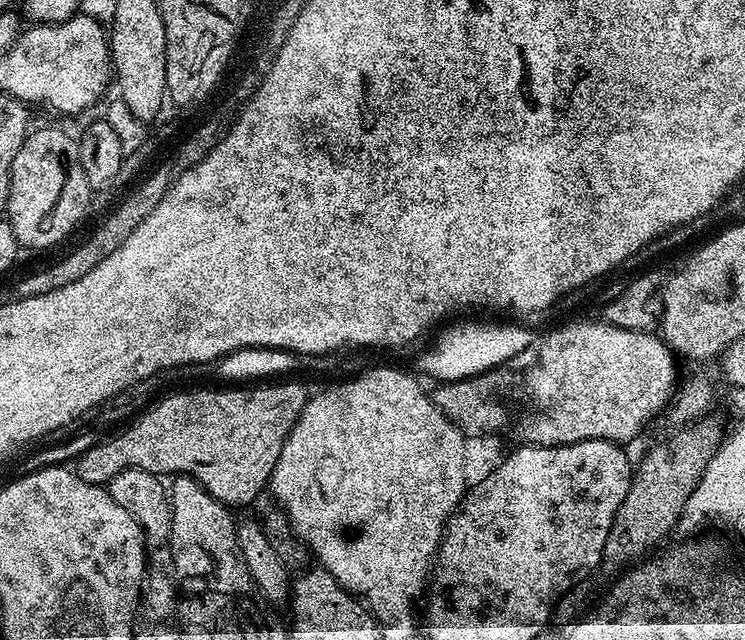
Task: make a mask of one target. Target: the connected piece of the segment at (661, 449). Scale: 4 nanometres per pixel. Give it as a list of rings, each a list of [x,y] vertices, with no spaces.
[[[701,418],[695,424],[673,431],[676,433],[669,440],[654,445],[641,458],[640,464],[638,460],[632,474],[630,490],[622,506],[618,506],[618,514],[614,514],[612,529],[606,538],[602,561],[602,572],[606,575],[615,577],[643,561],[649,553],[656,550],[651,548],[658,547],[668,531],[676,523],[681,523],[690,494],[694,494],[710,458],[714,458],[726,435],[725,429],[720,429],[719,422],[712,419]]]

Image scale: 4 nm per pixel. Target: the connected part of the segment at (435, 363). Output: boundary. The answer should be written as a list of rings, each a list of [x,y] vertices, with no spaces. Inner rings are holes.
[[[462,322],[444,329],[432,348],[422,353],[417,368],[437,383],[464,380],[478,373],[493,371],[504,366],[508,360],[526,351],[537,343],[535,334],[518,324],[494,322]]]

